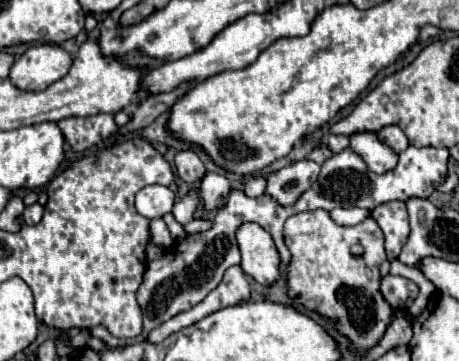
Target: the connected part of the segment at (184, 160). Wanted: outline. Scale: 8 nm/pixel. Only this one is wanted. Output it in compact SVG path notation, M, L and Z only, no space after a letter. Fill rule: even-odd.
M188 147L188 149L176 153L176 173L182 181L196 183L206 175L206 167L204 167L202 159L198 157L198 153L192 147Z

